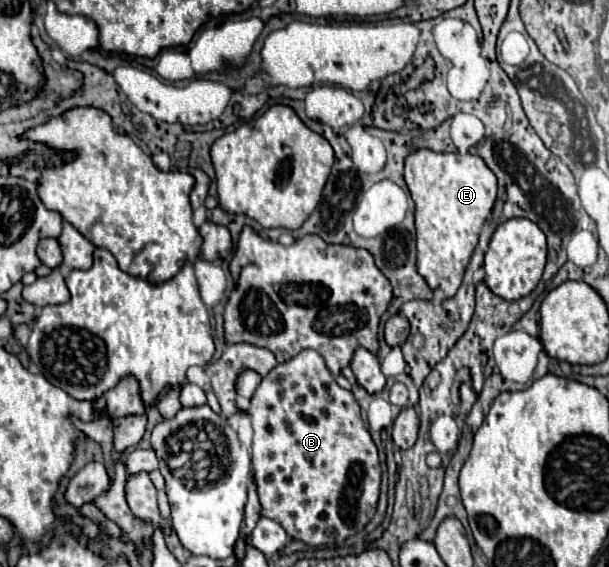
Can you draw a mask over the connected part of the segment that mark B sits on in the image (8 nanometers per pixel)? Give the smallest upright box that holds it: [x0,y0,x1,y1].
[249,350,381,546]

